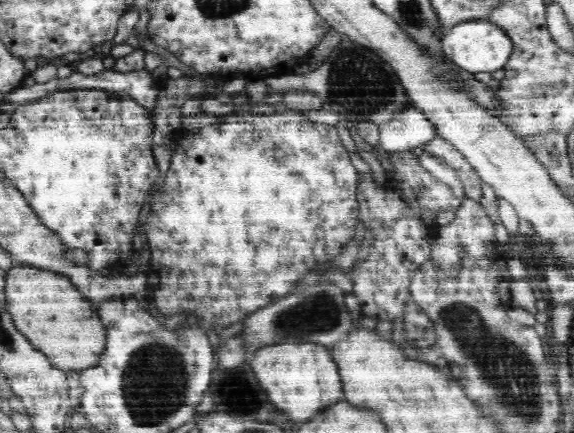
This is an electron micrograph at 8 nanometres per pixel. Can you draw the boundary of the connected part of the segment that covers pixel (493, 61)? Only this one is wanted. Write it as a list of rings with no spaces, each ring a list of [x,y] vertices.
[[[471,19],[454,25],[442,38],[441,50],[452,63],[469,73],[493,72],[504,67],[513,53],[512,40],[503,28],[487,19]]]

